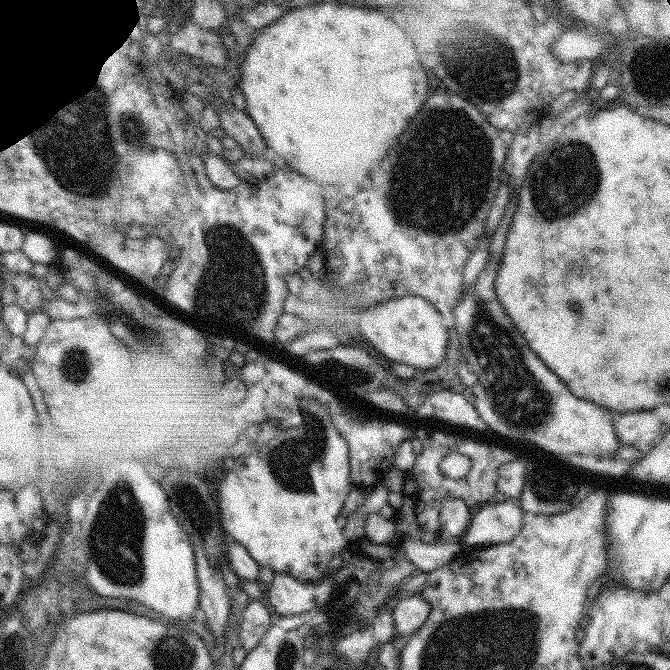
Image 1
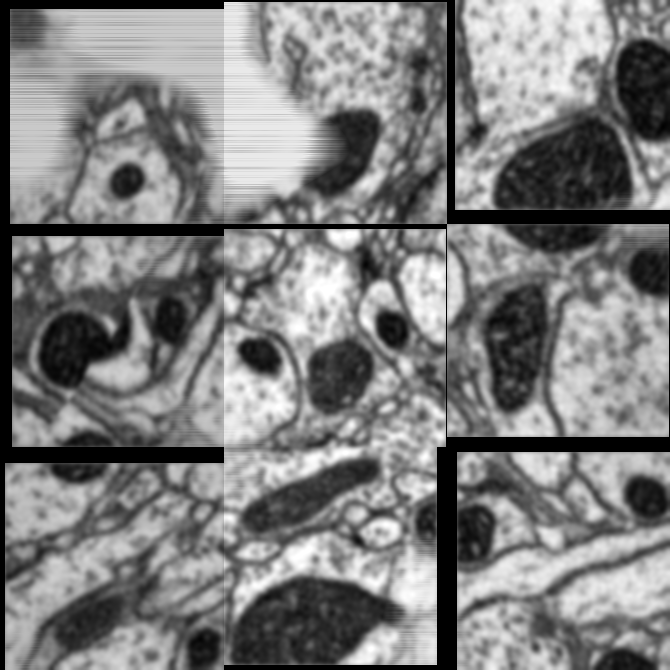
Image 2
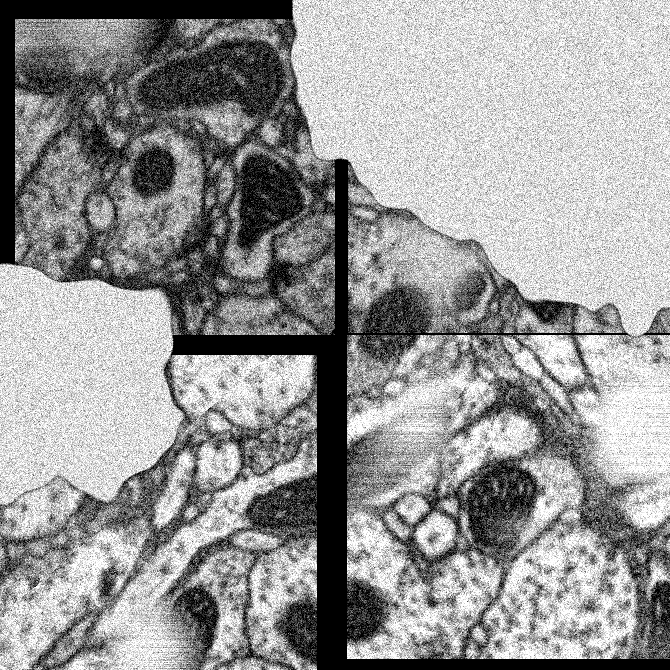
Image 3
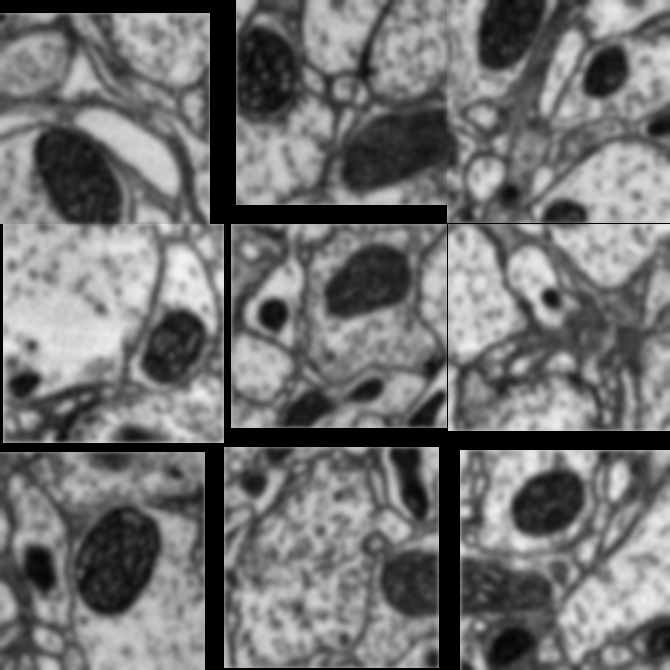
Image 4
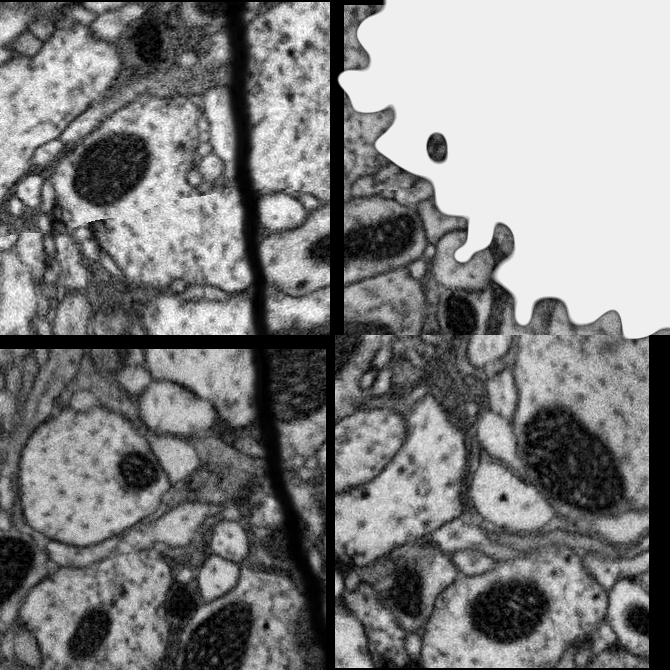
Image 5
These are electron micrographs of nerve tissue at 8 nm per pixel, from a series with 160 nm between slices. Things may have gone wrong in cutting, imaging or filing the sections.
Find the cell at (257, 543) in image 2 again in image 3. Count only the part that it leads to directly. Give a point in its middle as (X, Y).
(252, 541)

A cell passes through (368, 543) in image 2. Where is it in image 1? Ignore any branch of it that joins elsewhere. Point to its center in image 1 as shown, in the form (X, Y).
(497, 523)

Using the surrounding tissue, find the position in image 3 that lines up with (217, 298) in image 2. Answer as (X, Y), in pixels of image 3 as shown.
(235, 278)

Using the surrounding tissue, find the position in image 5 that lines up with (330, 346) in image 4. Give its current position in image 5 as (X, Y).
(389, 300)

